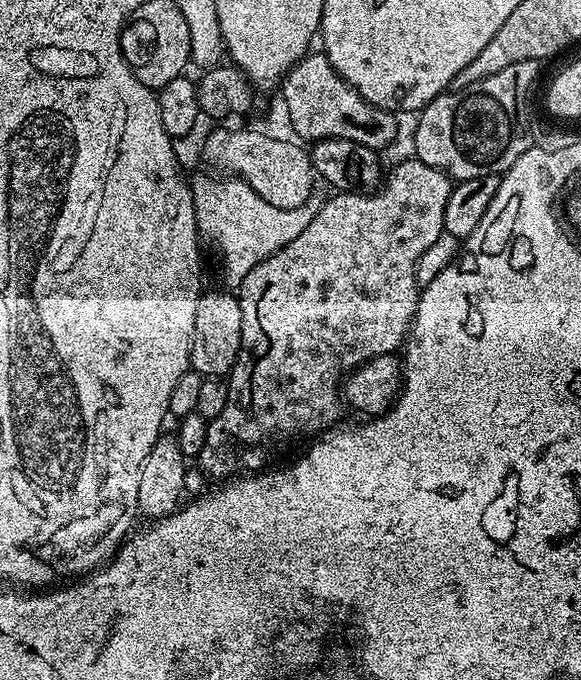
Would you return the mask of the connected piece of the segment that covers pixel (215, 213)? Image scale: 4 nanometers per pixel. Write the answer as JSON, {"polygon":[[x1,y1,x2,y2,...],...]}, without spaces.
{"polygon":[[231,174,208,175,212,176,196,176,190,180,196,226,201,237,216,247,224,280,232,284,228,286,240,285,258,262,286,246,286,242,294,242,294,238,310,226,310,218,314,218,320,209,321,201,313,198,294,210,282,210,278,206,270,206,266,198,254,194,245,180]]}

